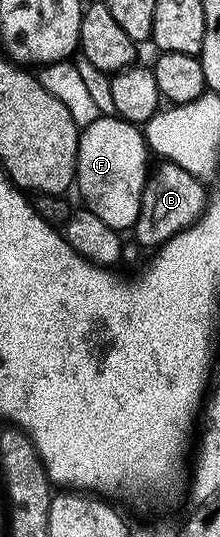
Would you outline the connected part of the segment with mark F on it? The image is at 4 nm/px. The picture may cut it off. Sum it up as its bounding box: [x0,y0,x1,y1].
[76,116,151,231]

